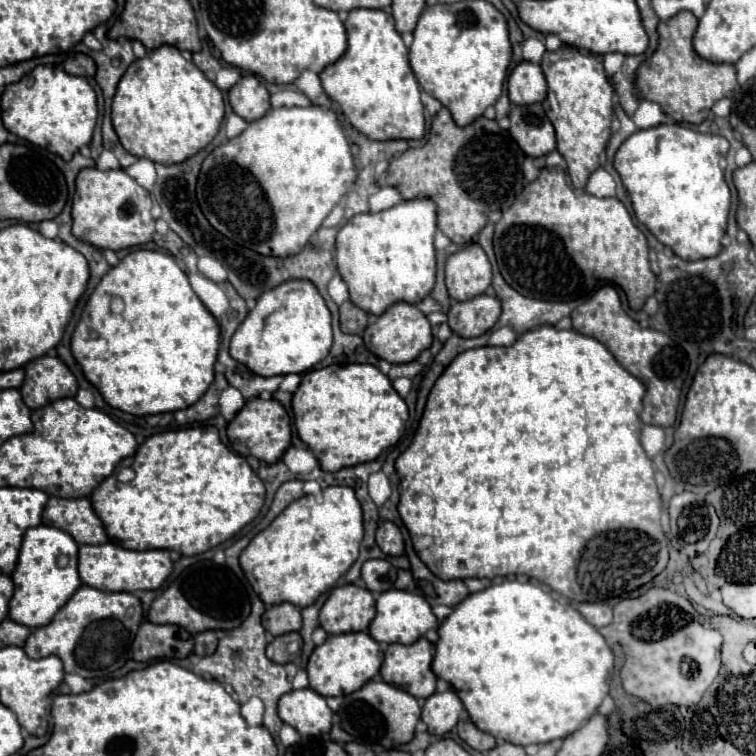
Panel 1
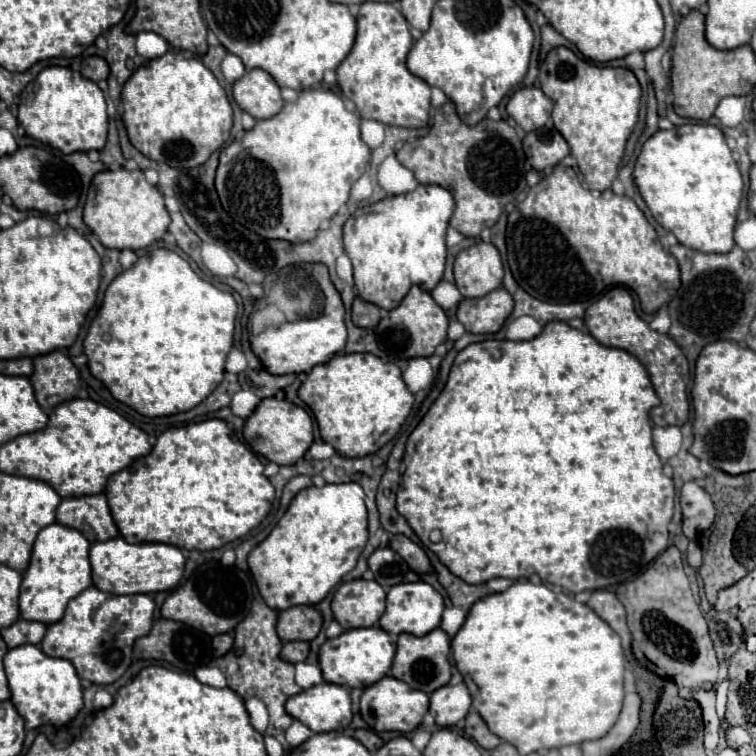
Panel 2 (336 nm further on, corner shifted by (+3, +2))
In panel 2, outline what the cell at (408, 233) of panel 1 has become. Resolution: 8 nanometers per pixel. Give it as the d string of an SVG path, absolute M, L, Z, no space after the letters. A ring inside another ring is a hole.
M418 185L414 191L360 207L344 225L344 247L354 265L358 295L384 309L394 309L412 285L432 291L444 275L446 229L454 197L440 185Z

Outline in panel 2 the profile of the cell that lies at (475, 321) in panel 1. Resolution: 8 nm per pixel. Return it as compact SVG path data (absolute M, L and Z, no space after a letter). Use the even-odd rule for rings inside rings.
M500 287L478 299L464 299L456 315L470 333L496 333L512 313L512 307L512 295Z

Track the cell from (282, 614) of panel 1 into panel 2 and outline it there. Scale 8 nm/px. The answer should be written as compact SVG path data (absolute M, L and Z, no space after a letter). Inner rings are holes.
M298 605L278 613L276 631L282 641L312 641L320 633L320 629L322 613L316 607Z

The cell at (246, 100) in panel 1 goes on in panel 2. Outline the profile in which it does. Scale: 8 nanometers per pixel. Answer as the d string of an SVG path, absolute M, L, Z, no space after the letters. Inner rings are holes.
M262 69L246 71L246 75L234 83L232 95L240 109L256 119L274 117L284 107L280 87L274 77Z

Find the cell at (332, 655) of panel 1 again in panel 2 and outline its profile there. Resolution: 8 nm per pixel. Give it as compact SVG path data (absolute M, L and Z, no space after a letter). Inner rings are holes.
M366 627L366 629L348 629L340 637L328 639L320 647L320 669L324 675L324 681L338 683L344 687L360 687L366 689L386 677L390 671L392 659L396 655L396 641L390 633L386 633L380 627Z

